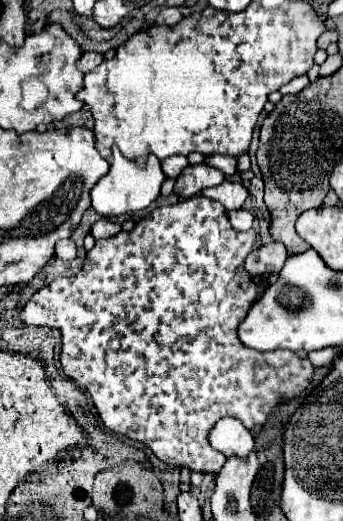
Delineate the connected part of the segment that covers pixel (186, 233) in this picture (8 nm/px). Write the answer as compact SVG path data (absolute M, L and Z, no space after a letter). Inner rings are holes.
M195 195L191 199L185 199L185 201L177 203L177 205L157 207L155 211L151 211L151 215L147 219L141 219L133 231L129 231L129 233L119 231L117 235L113 235L109 239L97 239L95 247L87 253L83 269L75 277L61 277L61 279L51 281L45 287L41 287L27 301L27 305L21 309L19 319L23 319L25 325L47 325L51 329L59 329L61 335L63 335L63 349L61 349L59 356L63 373L67 377L71 377L77 385L81 385L83 389L87 389L91 393L91 399L97 407L97 413L99 413L103 425L109 431L143 443L165 465L189 467L191 471L201 471L201 473L219 473L219 469L225 463L225 457L219 451L213 451L209 447L209 441L207 441L209 429L221 417L227 417L227 415L237 417L247 429L253 429L257 425L263 427L281 403L285 403L289 399L297 399L309 387L309 383L313 379L313 365L309 363L309 359L301 359L297 353L291 353L291 351L259 353L255 349L245 347L237 337L237 327L247 317L249 309L255 305L257 291L259 291L259 281L255 281L255 277L251 277L247 273L247 269L243 267L247 255L253 249L255 237L257 237L257 233L253 229L243 231L243 233L235 231L231 227L231 223L227 221L225 207L219 201L207 199L203 195ZM111 339L119 339L119 349L117 351L109 349Z

